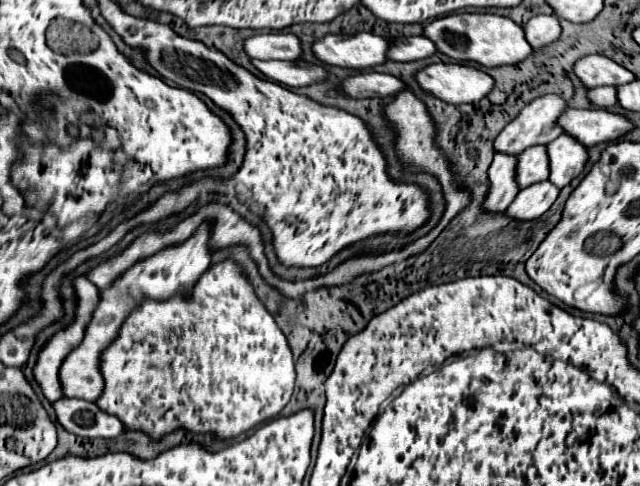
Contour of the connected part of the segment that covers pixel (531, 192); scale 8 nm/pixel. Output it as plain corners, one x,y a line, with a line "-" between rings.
540,182
534,186
528,186
526,190
520,190
510,208
506,210
506,216
512,220
538,220
544,212
550,210
550,206
558,198
558,188
550,186
550,182

